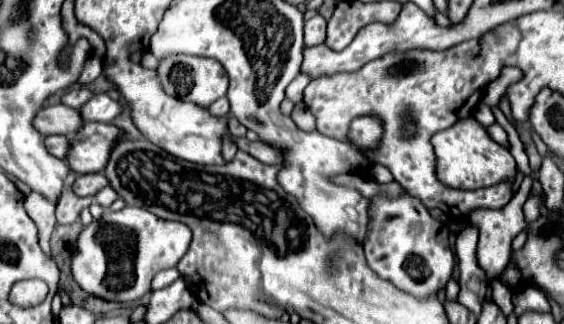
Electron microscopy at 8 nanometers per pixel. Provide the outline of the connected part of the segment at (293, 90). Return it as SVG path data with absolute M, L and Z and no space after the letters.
M298 73L298 77L286 87L286 97L288 97L292 103L302 101L302 93L304 93L304 89L306 89L308 83L310 83L310 75Z

